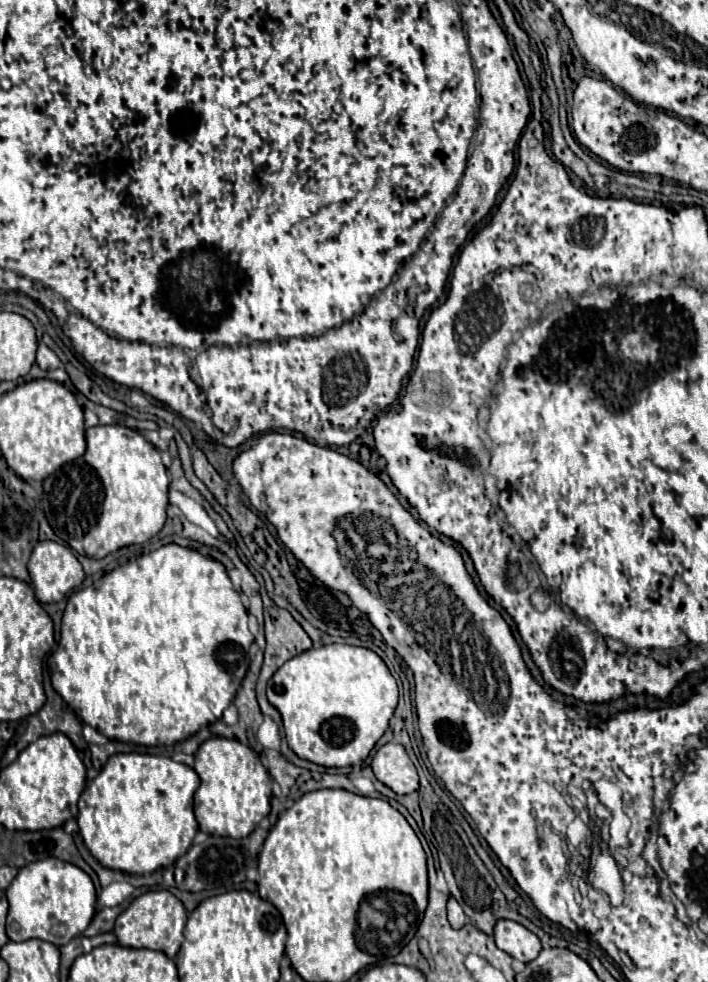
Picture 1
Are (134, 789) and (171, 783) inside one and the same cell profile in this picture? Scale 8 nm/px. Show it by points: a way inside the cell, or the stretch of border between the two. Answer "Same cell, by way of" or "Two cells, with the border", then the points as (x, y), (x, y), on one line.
Same cell, by way of (148, 793), (157, 779), (163, 786)

